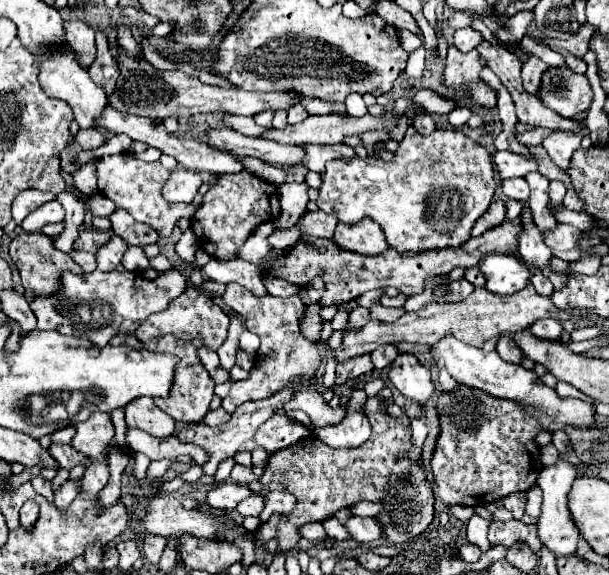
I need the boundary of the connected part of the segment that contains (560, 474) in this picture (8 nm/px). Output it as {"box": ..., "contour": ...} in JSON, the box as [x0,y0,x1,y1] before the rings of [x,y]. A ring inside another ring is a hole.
{"box":[535,460,579,558],"contour":[[[557,460],[553,466],[547,466],[541,470],[537,484],[543,490],[543,504],[541,504],[541,516],[537,518],[535,526],[537,526],[537,536],[541,540],[541,544],[555,556],[555,558],[563,558],[563,556],[575,556],[577,552],[577,540],[579,540],[579,530],[575,528],[569,508],[567,508],[567,492],[571,490],[571,484],[575,480],[577,472],[573,468],[573,464]]]}

